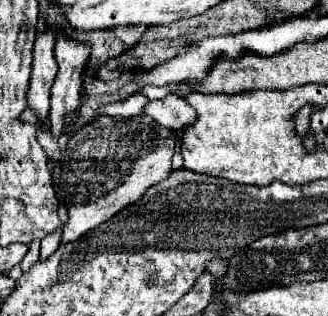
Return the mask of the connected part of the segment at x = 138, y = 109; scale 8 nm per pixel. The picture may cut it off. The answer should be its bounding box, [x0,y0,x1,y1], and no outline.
[101,93,147,117]

